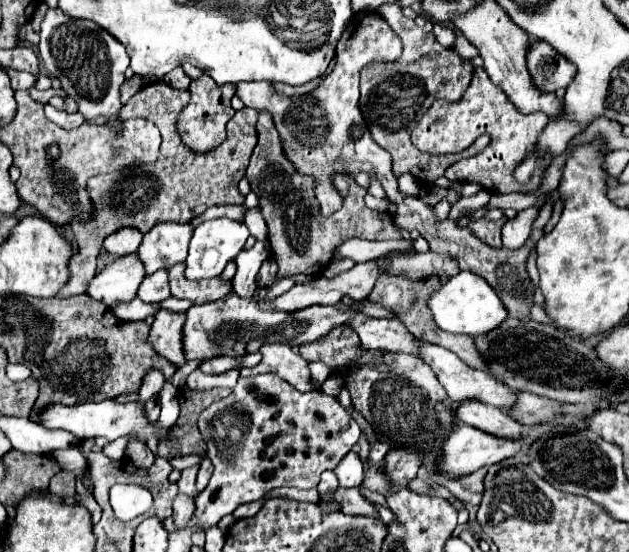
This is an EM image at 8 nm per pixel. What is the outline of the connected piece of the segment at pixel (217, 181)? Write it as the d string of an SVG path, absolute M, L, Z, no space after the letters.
M153 81L137 91L127 105L121 107L119 117L145 117L153 121L161 131L161 151L159 159L147 167L125 167L123 171L99 175L87 181L89 199L95 207L95 219L87 225L79 225L79 219L73 223L73 233L77 235L77 255L71 257L69 269L71 279L59 291L59 297L71 297L87 293L87 283L95 277L97 255L91 255L91 249L99 249L103 239L117 229L135 227L141 233L147 233L153 225L163 221L191 221L199 217L211 205L223 203L243 203L245 197L239 193L237 183L245 175L249 157L257 143L255 123L259 111L255 109L241 109L236 111L226 126L225 141L209 153L193 153L187 145L183 145L177 129L175 129L175 115L189 103L189 93L179 91L163 81Z

